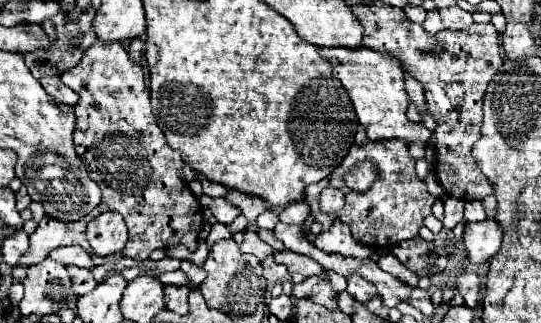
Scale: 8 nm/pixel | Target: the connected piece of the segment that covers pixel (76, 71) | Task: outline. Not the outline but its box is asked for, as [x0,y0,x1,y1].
[19,40,203,266]

